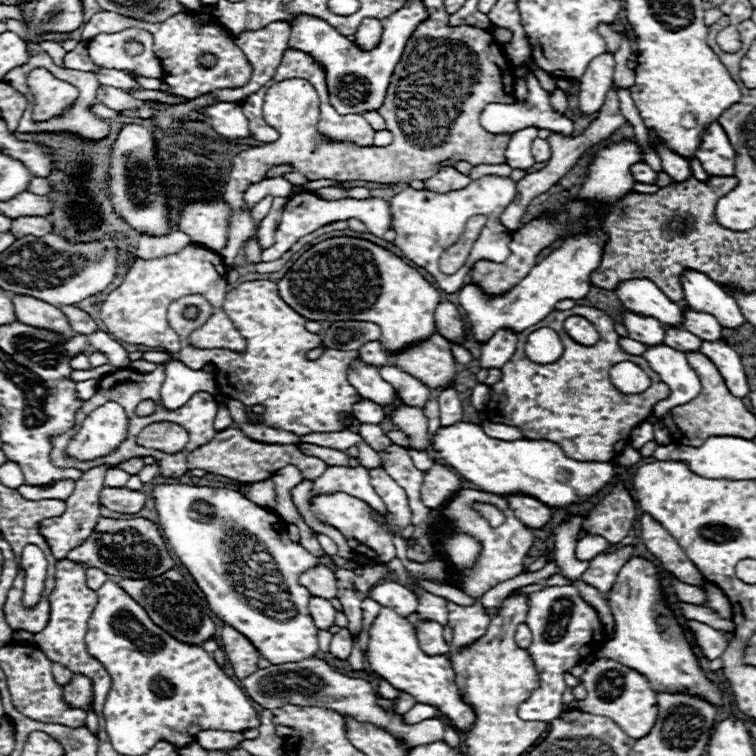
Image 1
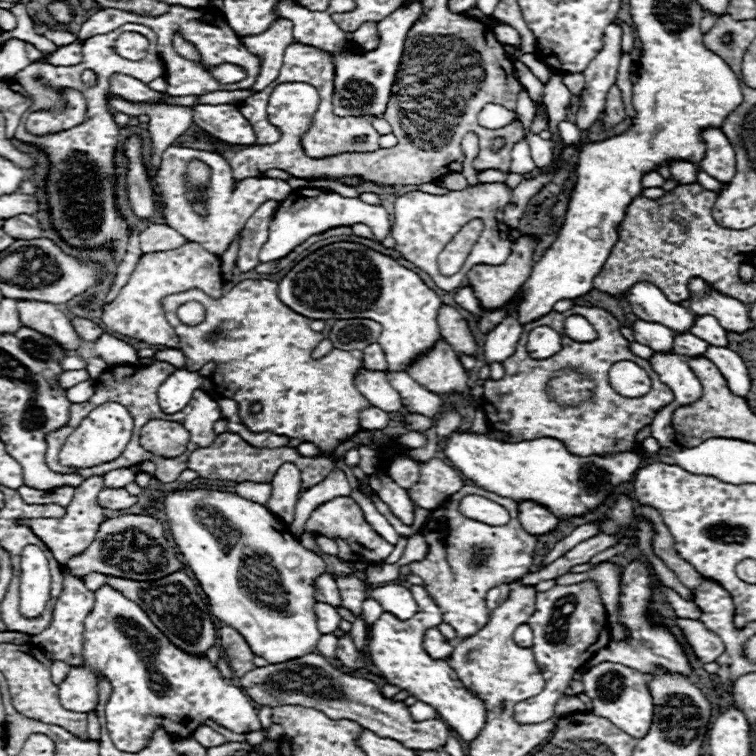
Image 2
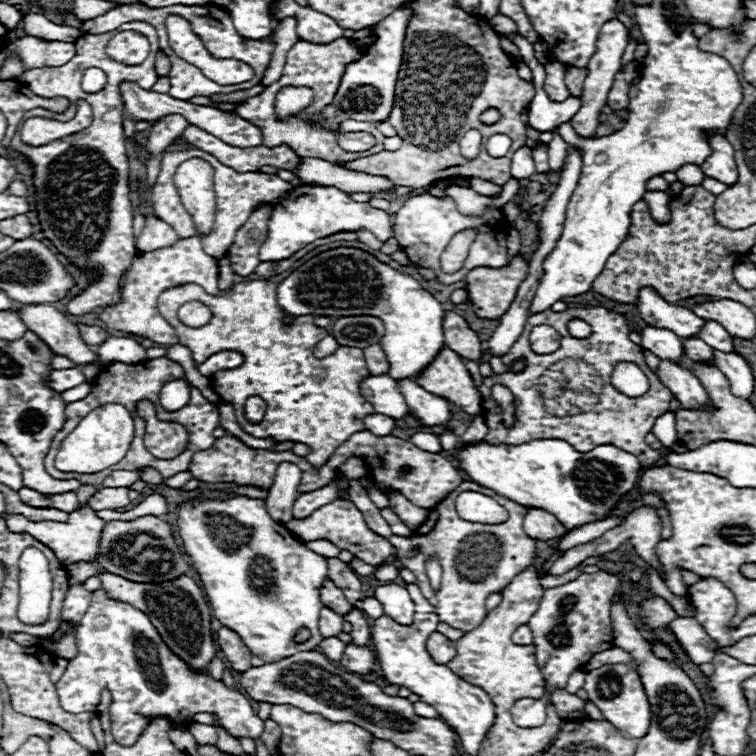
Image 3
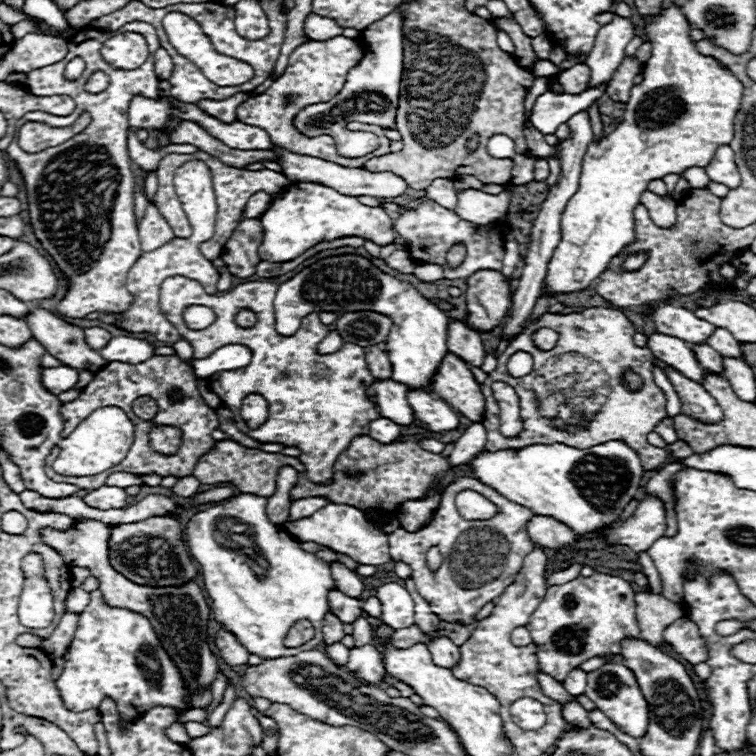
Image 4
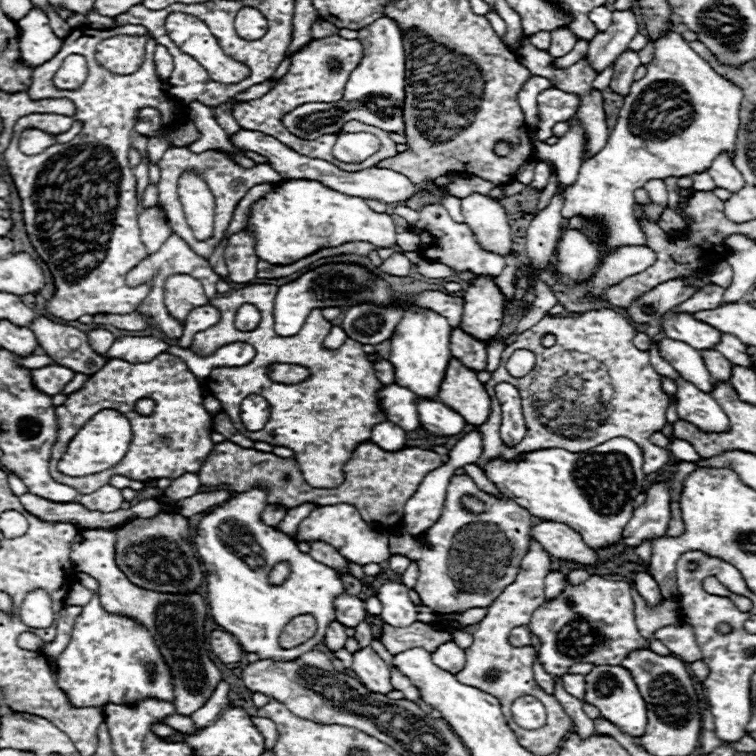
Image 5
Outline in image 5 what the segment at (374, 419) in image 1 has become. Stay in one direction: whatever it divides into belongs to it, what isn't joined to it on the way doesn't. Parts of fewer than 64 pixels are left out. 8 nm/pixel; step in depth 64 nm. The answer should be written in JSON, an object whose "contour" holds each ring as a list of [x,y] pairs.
{"contour":[[[382,422],[374,426],[370,440],[380,448],[386,448],[386,452],[398,452],[406,448],[406,432],[392,422]]]}

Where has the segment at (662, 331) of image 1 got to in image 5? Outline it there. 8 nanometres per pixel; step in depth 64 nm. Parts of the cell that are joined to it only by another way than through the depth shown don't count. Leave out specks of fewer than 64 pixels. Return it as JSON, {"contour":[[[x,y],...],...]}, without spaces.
{"contour":[[[670,338],[660,340],[658,344],[660,354],[682,374],[682,378],[690,380],[692,384],[698,384],[698,388],[702,388],[704,392],[710,392],[710,388],[714,388],[714,378],[710,376],[698,350]]]}

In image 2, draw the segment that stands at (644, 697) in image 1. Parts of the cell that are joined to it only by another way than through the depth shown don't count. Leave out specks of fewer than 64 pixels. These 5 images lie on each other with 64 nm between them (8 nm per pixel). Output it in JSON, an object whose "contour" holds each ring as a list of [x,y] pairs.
{"contour":[[[602,662],[594,668],[590,668],[584,676],[582,676],[582,684],[586,690],[586,696],[590,696],[592,704],[594,704],[594,714],[608,718],[612,724],[616,724],[618,728],[622,728],[626,734],[634,736],[634,738],[642,738],[646,736],[646,732],[650,730],[652,724],[652,716],[654,716],[654,704],[652,704],[652,696],[648,690],[648,676],[634,670],[634,668],[626,668],[622,664],[612,664],[612,662]]]}

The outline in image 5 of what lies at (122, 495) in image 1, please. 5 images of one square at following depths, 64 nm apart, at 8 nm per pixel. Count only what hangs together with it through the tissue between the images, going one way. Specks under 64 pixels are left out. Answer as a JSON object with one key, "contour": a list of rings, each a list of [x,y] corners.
{"contour":[[[102,486],[100,490],[92,492],[92,494],[80,494],[78,502],[84,508],[90,510],[98,510],[98,512],[114,512],[122,506],[122,492],[114,486]]]}

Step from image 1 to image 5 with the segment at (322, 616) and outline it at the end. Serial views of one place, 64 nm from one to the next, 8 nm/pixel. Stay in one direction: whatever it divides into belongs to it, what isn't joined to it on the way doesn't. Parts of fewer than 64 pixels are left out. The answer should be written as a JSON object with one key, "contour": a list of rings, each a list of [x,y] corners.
{"contour":[[[332,622],[326,630],[326,638],[324,638],[324,644],[328,646],[330,652],[338,652],[344,648],[346,644],[346,628],[340,624],[340,622]]]}

